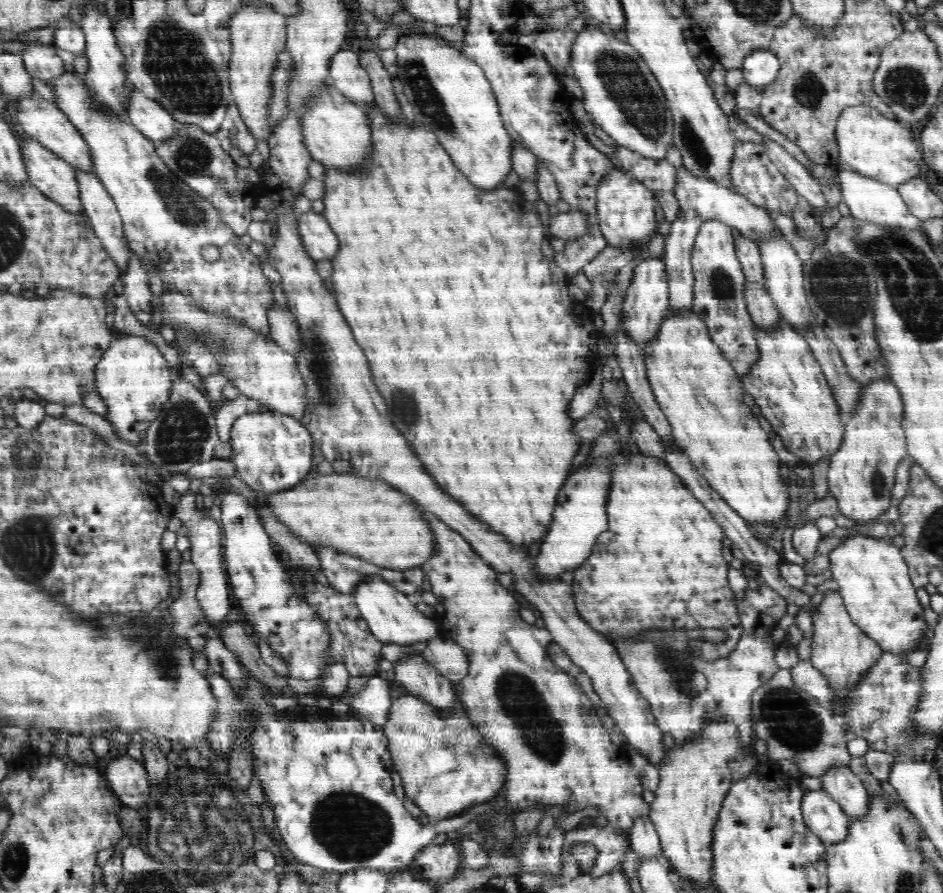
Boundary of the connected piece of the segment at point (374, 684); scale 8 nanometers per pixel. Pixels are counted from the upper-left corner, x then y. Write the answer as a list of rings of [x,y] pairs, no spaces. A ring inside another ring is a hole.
[[[379,673],[370,675],[365,687],[348,703],[350,712],[362,722],[372,722],[384,729],[392,704],[389,680]]]

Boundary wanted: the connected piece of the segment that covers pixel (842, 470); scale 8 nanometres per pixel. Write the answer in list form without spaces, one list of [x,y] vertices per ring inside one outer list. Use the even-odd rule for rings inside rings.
[[[890,380],[874,381],[868,386],[862,387],[862,394],[855,409],[845,420],[845,434],[838,450],[831,454],[827,481],[829,494],[838,501],[840,511],[847,518],[857,521],[875,520],[891,506],[890,492],[895,483],[895,470],[899,462],[907,454],[907,444],[902,421],[904,416],[903,402],[898,387]]]

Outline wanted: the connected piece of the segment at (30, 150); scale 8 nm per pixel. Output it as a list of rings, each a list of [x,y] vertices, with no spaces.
[[[36,140],[22,142],[22,156],[28,181],[46,197],[59,202],[66,211],[84,215],[76,170]]]

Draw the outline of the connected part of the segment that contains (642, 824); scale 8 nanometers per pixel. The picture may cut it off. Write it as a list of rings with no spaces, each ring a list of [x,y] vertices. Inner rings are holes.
[[[640,815],[634,819],[628,839],[640,860],[644,857],[658,856],[662,851],[659,834],[648,815]]]

